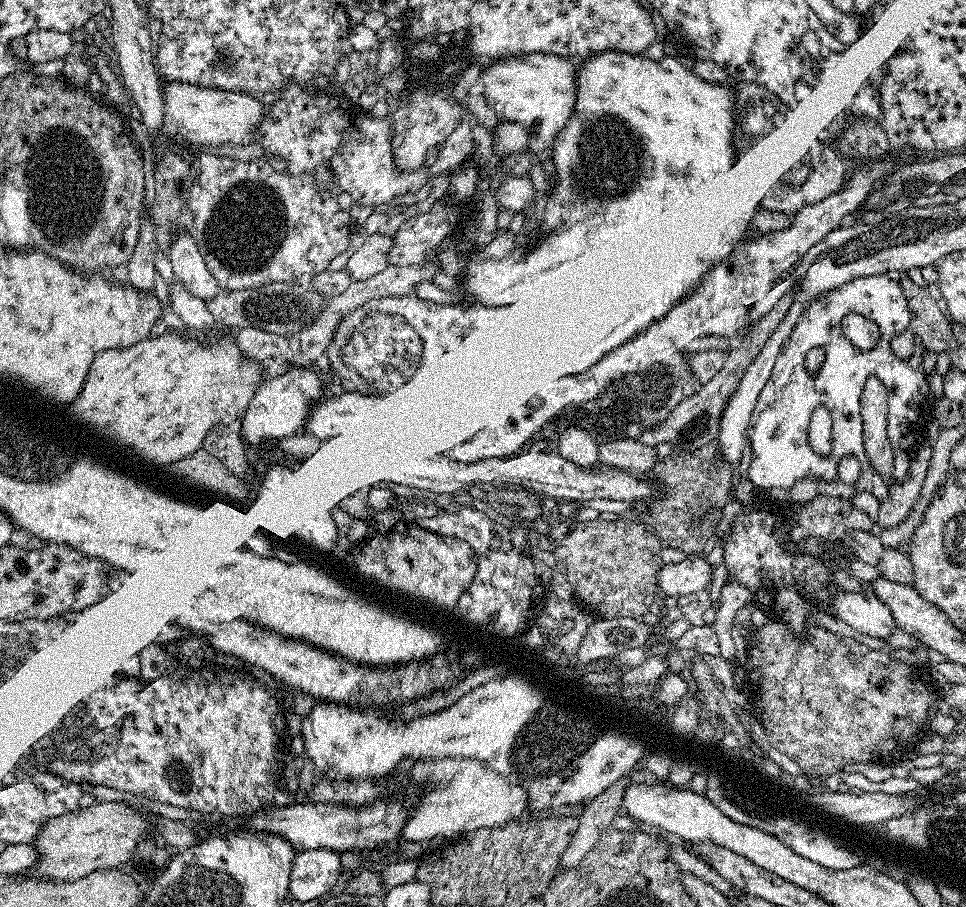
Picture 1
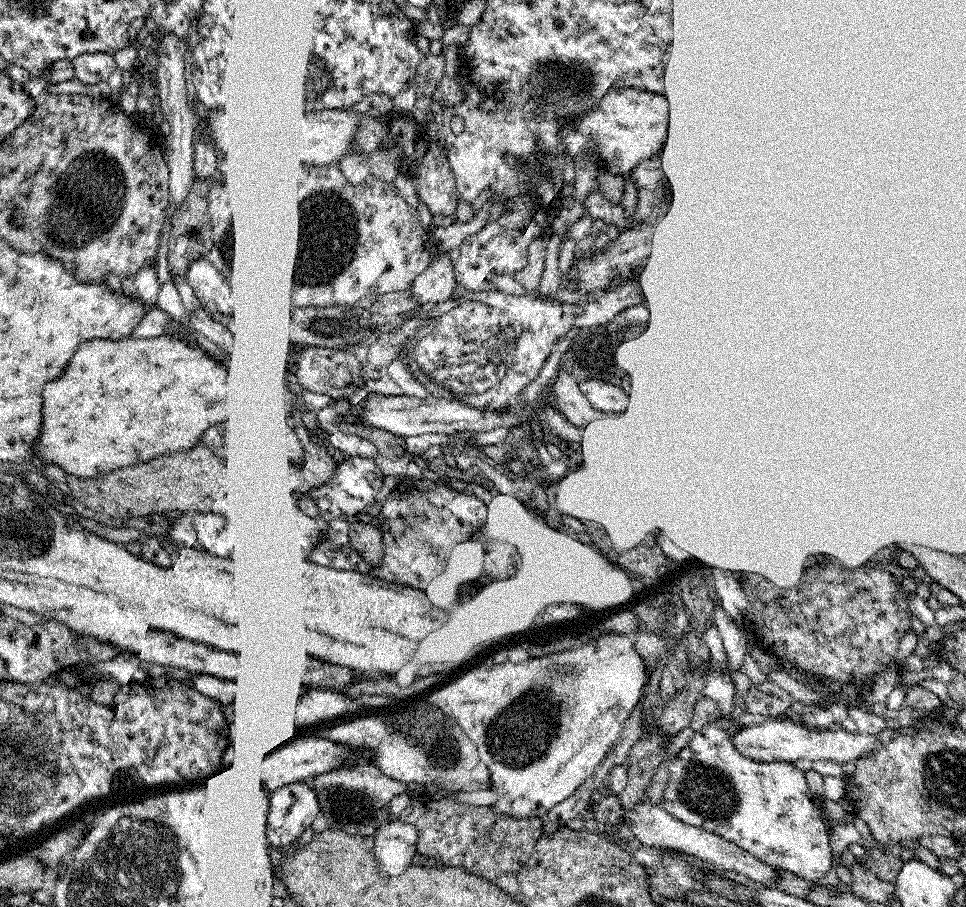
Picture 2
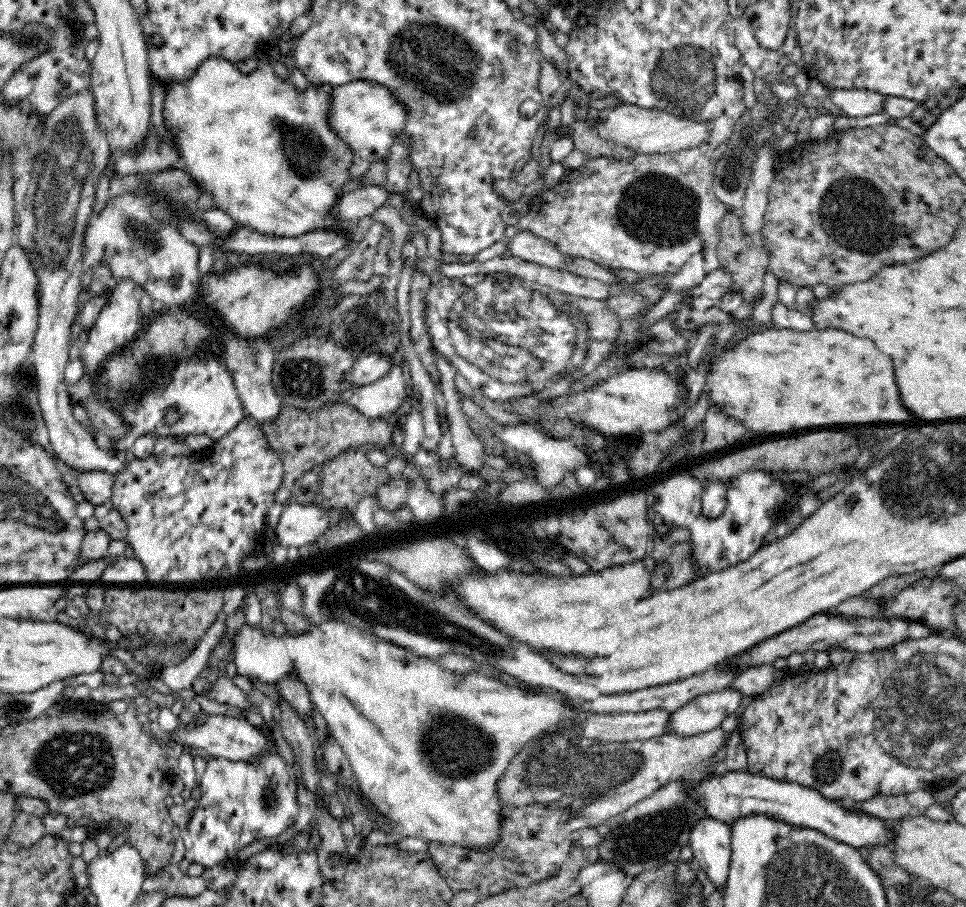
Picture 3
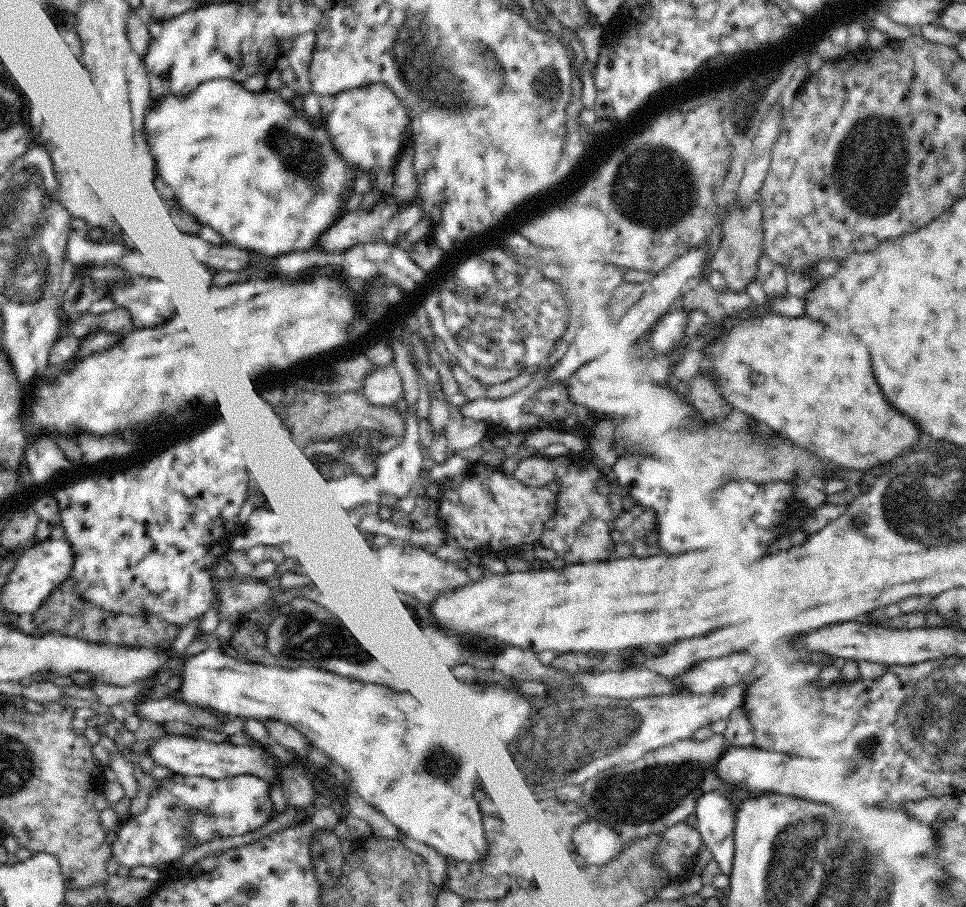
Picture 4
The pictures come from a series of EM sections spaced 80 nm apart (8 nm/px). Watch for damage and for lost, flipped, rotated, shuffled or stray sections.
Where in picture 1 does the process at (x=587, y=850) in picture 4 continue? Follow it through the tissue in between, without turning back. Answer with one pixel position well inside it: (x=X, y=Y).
(x=408, y=905)

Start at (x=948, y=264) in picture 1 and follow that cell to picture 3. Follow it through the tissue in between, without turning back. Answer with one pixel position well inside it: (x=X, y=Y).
(x=12, y=316)

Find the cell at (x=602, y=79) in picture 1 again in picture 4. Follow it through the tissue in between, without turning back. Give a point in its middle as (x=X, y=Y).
(x=240, y=161)

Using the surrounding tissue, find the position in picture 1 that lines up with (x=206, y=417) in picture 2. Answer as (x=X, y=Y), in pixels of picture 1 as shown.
(x=203, y=416)

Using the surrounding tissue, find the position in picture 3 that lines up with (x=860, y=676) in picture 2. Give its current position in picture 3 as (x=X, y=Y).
(x=151, y=671)

